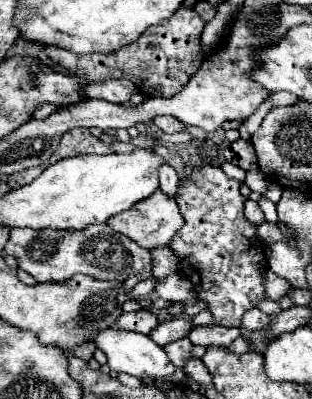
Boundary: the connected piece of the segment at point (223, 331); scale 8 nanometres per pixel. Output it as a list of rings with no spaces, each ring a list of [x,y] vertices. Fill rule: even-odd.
[[[221,325],[193,327],[189,333],[189,341],[193,345],[203,345],[203,347],[211,347],[211,345],[229,347],[239,335],[241,335],[241,329],[237,327],[221,327]]]

